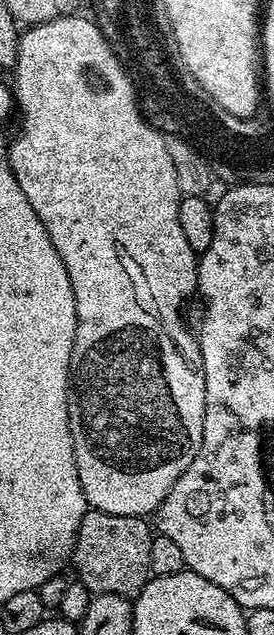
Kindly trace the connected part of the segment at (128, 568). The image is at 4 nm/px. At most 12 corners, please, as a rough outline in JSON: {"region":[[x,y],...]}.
{"region":[[87,509],[72,570],[95,594],[137,596],[152,575],[145,517]]}

